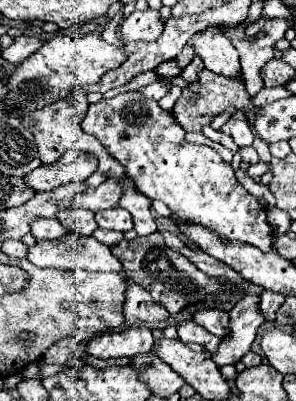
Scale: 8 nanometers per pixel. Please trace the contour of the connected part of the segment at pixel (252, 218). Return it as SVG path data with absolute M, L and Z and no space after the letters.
M123 93L101 99L99 103L89 105L83 129L93 133L109 155L125 167L143 195L161 199L179 221L205 225L223 239L237 239L255 245L261 251L273 251L273 231L265 219L265 209L235 179L233 167L225 163L215 149L187 143L183 127L169 111L161 109L155 99L147 99L141 93Z

